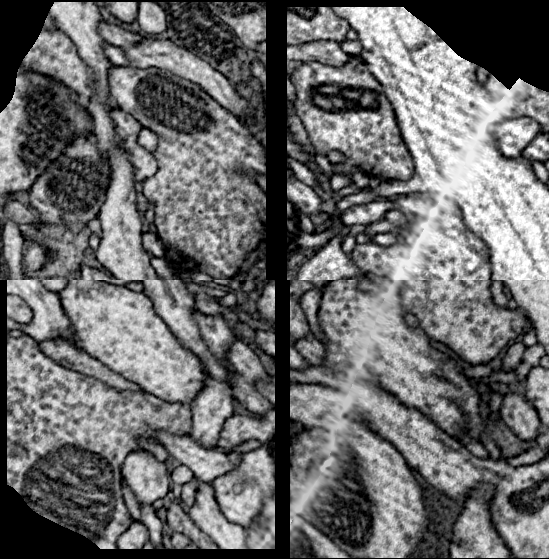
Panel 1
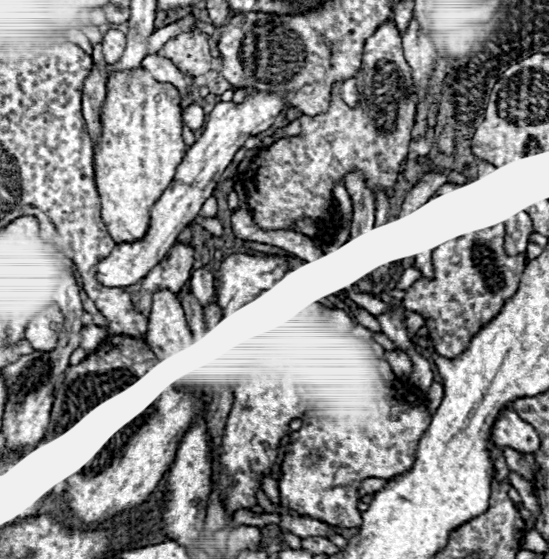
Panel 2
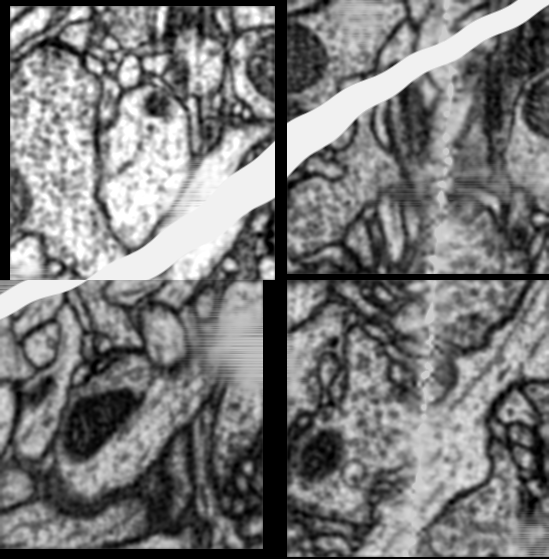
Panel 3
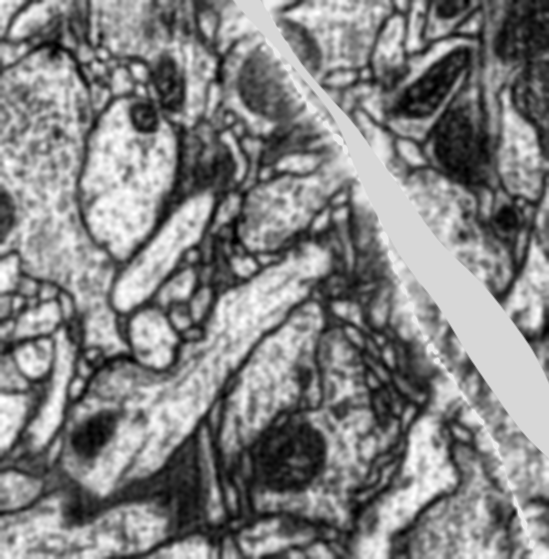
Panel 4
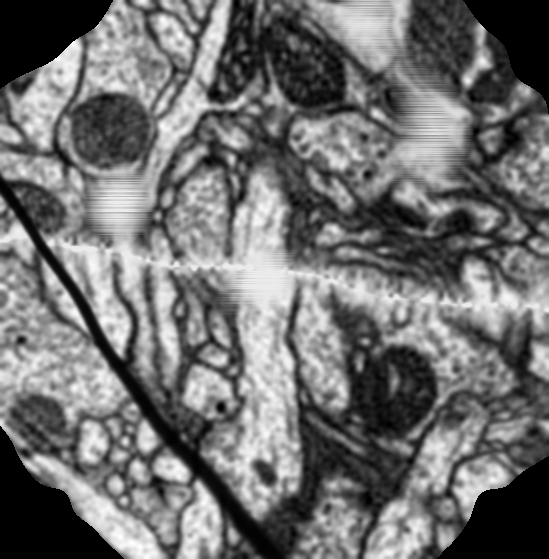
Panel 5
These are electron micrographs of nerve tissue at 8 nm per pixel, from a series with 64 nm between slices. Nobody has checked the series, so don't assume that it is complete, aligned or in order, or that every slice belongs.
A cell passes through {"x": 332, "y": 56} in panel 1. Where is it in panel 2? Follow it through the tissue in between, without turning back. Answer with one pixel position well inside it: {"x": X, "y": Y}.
{"x": 520, "y": 228}

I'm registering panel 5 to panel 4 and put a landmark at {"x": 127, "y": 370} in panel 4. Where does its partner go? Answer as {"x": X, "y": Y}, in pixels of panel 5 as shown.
{"x": 217, "y": 437}

